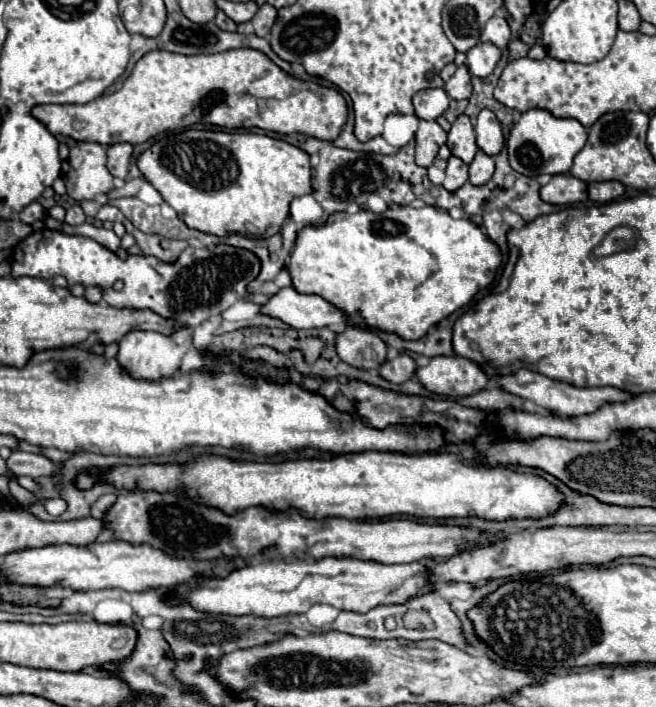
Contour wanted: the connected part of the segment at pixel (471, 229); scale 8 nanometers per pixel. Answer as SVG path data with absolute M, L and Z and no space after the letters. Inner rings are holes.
M390 205L384 213L360 209L350 215L338 211L324 225L304 227L298 233L288 269L296 291L320 295L348 317L360 313L372 329L396 333L402 339L420 339L432 325L438 325L444 317L468 305L480 289L490 285L500 265L502 253L498 245L470 219L452 219L448 211L430 205Z

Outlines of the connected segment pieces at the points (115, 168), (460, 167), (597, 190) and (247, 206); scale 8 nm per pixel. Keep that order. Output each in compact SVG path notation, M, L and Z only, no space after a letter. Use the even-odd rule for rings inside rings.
M116 143L108 147L108 171L114 177L126 177L128 165L132 157L132 145L130 143Z
M450 157L448 159L448 167L446 167L446 179L444 179L444 187L448 189L448 191L456 191L456 189L460 189L464 183L468 181L468 165L462 161L462 159L458 159L458 157Z
M602 181L602 183L590 183L588 185L588 195L596 203L608 203L618 199L626 187L620 181Z
M210 129L170 131L160 137L160 141L140 153L136 165L146 181L192 229L218 237L232 233L270 237L288 219L290 201L312 193L308 153L282 139Z

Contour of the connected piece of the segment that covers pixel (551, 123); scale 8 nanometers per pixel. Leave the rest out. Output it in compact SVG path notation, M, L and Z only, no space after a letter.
M528 109L514 123L510 137L506 141L510 167L522 175L538 177L542 173L558 175L568 173L572 167L572 159L586 143L586 127L576 119L560 119L550 115L546 109Z

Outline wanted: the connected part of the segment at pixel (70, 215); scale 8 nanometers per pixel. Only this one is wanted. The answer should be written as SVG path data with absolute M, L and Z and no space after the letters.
M72 205L72 207L66 211L66 221L68 221L70 225L80 225L80 223L84 223L84 221L86 221L86 215L84 215L82 207L80 207L80 205Z

